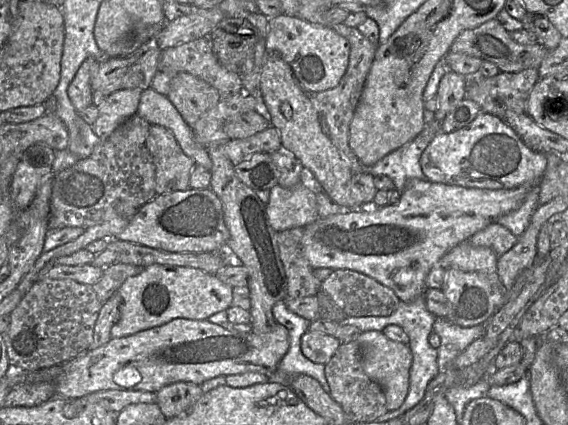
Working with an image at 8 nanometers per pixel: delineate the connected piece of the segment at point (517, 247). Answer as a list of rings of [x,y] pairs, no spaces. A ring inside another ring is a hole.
[[[530,221],[524,234],[507,252],[498,257],[497,276],[506,291],[510,290],[517,277],[537,261],[537,237],[543,225]]]

